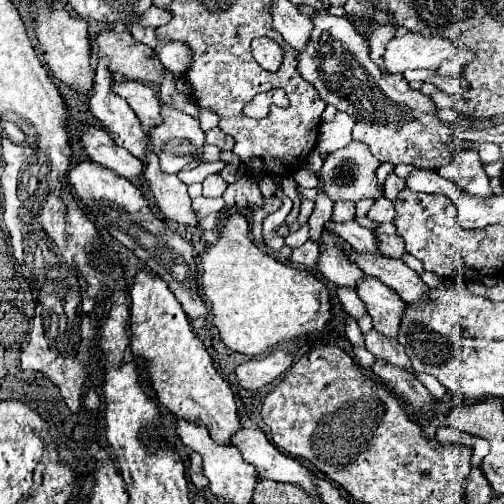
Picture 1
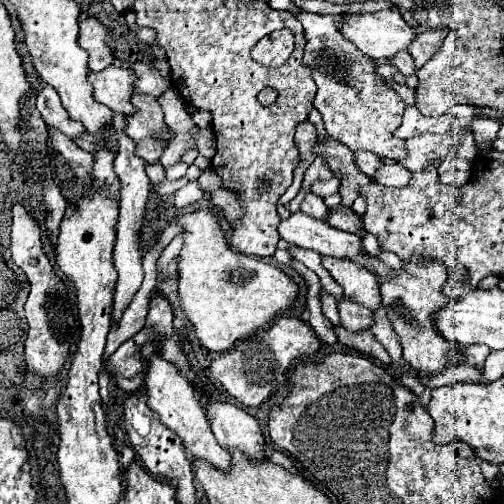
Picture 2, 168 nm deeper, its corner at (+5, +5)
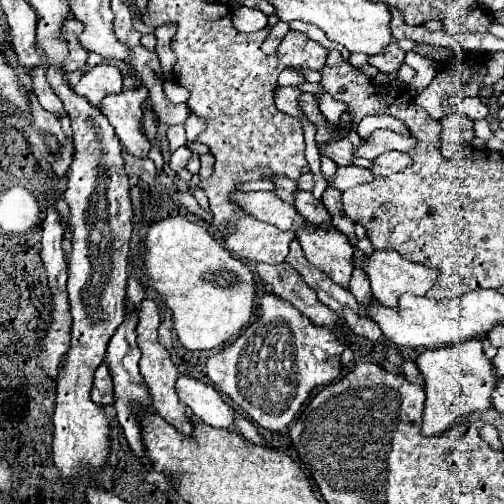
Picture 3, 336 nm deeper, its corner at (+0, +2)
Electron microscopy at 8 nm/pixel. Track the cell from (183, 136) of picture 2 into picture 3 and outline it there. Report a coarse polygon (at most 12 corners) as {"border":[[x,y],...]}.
{"border":[[183,125],[170,126],[167,131],[172,154],[187,143]]}

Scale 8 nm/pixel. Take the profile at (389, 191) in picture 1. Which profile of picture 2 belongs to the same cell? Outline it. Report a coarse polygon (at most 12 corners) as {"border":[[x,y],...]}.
{"border":[[355,151],[355,161],[363,173],[373,177],[381,165],[381,157]]}

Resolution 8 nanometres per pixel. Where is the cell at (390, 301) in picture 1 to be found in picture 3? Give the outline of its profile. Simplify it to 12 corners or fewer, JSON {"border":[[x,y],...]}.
{"border":[[298,228],[304,256],[342,288],[352,246],[336,228]]}

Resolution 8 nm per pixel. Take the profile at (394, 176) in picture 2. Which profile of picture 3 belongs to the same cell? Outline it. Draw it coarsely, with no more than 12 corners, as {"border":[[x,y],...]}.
{"border":[[338,166],[328,184],[340,192],[372,182],[368,168]]}

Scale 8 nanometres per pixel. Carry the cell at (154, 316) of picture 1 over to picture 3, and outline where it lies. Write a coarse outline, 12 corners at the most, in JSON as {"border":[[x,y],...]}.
{"border":[[106,364],[94,374],[92,398],[98,406],[114,404]]}

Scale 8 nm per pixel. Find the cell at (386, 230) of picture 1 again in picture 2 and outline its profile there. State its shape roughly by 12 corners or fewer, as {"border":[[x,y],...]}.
{"border":[[351,207],[331,209],[329,225],[365,237],[363,217]]}

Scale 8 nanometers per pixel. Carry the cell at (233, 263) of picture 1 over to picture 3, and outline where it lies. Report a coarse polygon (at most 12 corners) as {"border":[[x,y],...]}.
{"border":[[184,216],[152,222],[140,270],[186,350],[254,316],[254,280]]}

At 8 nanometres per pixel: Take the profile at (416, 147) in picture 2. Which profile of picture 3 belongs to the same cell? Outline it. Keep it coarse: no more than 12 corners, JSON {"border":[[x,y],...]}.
{"border":[[388,152],[370,168],[378,176],[404,170],[410,158],[404,152]]}

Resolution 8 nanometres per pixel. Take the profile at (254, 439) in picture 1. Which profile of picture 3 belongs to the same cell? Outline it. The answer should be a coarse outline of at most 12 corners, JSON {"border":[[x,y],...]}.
{"border":[[180,374],[176,392],[204,424],[236,430],[212,386]]}

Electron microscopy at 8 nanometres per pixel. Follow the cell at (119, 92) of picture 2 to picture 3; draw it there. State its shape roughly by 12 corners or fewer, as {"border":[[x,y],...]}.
{"border":[[96,64],[74,86],[98,106],[122,90],[112,64]]}

